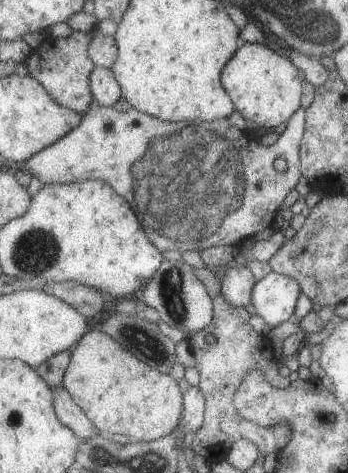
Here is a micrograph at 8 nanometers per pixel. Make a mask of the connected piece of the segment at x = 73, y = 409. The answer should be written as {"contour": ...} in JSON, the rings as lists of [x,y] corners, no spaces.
{"contour":[[[62,387],[60,389],[50,388],[53,395],[53,410],[58,421],[70,429],[82,442],[85,442],[98,431],[90,423],[90,420],[82,413],[82,410],[72,401],[68,392]]]}

